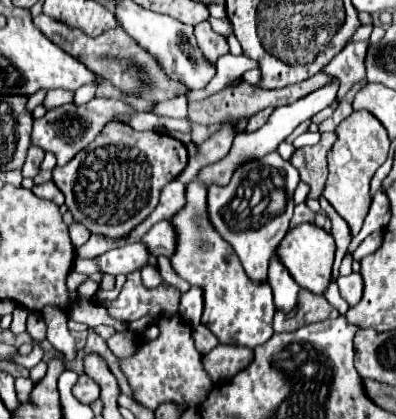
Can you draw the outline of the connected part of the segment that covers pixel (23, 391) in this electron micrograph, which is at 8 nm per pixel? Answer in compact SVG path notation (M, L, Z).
M16 378L16 394L20 402L30 402L30 390L34 388L34 382L30 378Z

